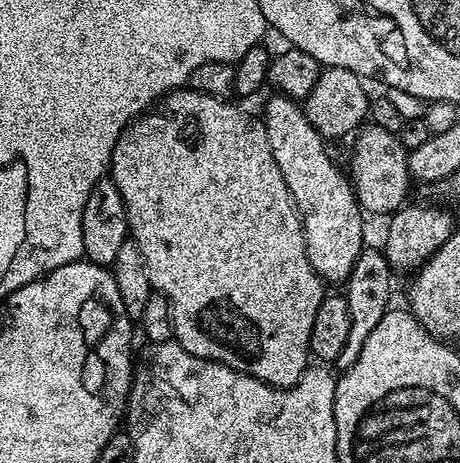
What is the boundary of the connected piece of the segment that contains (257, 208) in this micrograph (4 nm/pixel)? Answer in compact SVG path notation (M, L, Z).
M188 88L174 90L173 93L165 95L156 108L150 109L140 118L133 119L119 136L111 163L111 177L123 196L123 204L129 217L129 233L139 252L143 252L143 260L149 269L149 282L154 291L169 299L169 306L173 309L175 341L191 356L230 366L232 370L263 380L269 386L294 386L311 362L311 324L315 324L315 312L319 312L319 304L327 296L327 286L311 268L301 216L287 188L287 180L283 180L283 172L279 172L279 164L275 164L264 121L260 117L252 118L251 115L244 114L239 107L232 106L225 98L212 98Z

